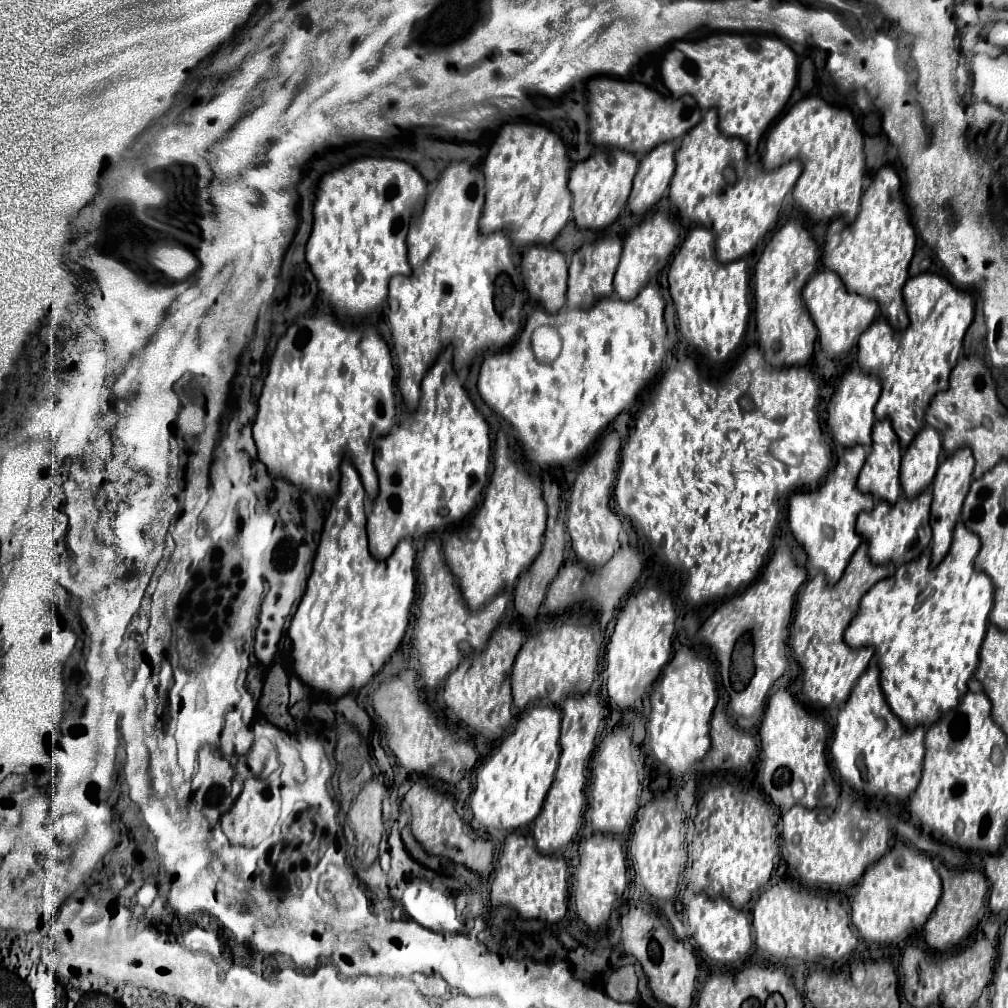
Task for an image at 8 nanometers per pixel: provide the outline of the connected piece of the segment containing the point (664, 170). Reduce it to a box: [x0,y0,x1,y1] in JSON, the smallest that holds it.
[627,141,675,213]

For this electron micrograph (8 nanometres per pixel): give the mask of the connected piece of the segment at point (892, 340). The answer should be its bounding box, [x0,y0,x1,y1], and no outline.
[857,273,973,449]

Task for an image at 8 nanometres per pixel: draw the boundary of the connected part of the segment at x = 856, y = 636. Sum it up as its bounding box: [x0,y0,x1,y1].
[845,521,993,729]

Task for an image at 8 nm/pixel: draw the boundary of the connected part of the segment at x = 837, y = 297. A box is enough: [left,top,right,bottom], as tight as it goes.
[803,271,877,357]

